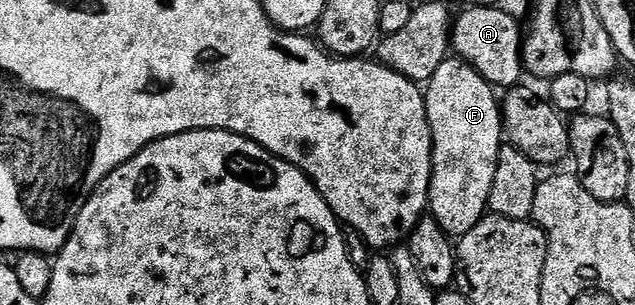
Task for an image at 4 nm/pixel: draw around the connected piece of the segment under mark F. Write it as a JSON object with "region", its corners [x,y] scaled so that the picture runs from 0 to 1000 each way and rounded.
{"region":[[[715,184],[682,236],[669,282],[672,390],[679,423],[679,630],[676,702],[693,748],[712,784],[721,787],[737,767],[769,698],[770,630],[776,616],[776,577],[783,577],[783,511],[795,472],[792,377],[781,298],[737,203]]]}

